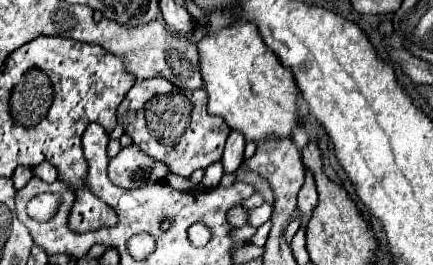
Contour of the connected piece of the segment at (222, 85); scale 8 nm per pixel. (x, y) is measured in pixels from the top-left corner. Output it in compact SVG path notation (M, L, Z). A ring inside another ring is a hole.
M234 23L198 41L200 73L208 93L210 115L220 115L230 129L244 133L246 141L260 143L266 135L290 137L300 117L294 75L270 51L254 23Z

